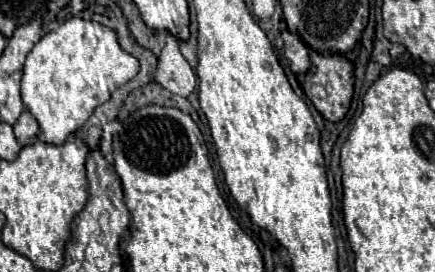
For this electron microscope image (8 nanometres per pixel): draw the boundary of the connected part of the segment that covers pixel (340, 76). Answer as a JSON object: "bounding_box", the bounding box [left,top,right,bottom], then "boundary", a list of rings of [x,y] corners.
{"bounding_box":[304,52,354,122],"boundary":[[[318,52],[310,54],[310,70],[306,72],[304,80],[304,94],[312,100],[314,108],[330,122],[340,122],[352,102],[352,92],[354,92],[354,70],[350,60],[344,56],[320,56]]]}

